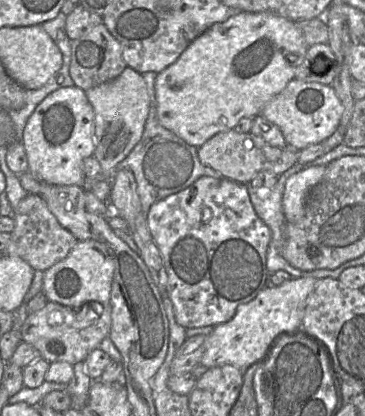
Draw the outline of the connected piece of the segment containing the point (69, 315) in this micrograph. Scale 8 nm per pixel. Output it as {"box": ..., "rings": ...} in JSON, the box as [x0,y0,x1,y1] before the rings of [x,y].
{"box":[21,301,111,365],"rings":[[[48,301],[42,310],[27,316],[21,328],[21,340],[34,346],[40,352],[40,357],[49,363],[68,362],[74,365],[83,363],[91,352],[99,348],[101,342],[109,337],[111,325],[110,304],[94,301],[72,309]]]}

